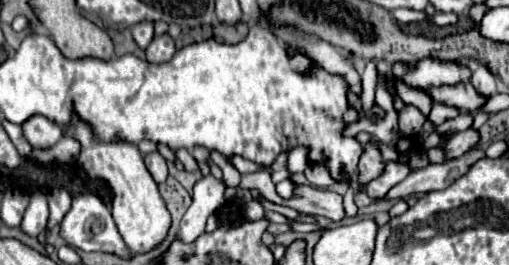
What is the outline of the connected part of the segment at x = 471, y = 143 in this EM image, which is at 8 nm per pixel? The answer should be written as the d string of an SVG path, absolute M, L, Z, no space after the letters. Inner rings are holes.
M468 128L464 132L458 132L454 134L446 144L444 144L444 152L446 152L446 158L458 158L462 156L464 152L468 152L470 148L474 148L478 144L478 132Z

